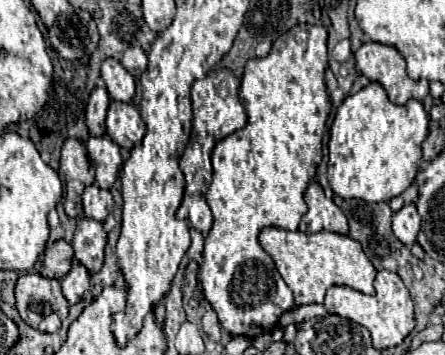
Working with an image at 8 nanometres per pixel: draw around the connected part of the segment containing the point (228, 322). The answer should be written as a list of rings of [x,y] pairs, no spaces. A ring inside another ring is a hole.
[[[298,25],[290,33],[278,37],[266,57],[250,59],[244,67],[238,93],[240,103],[248,113],[248,123],[244,129],[218,141],[212,151],[214,179],[208,187],[206,201],[214,215],[214,225],[206,237],[204,261],[198,271],[198,281],[206,301],[216,311],[220,325],[232,337],[242,335],[254,339],[262,333],[268,333],[278,325],[282,313],[296,309],[292,291],[274,269],[268,253],[264,253],[260,247],[258,233],[268,225],[296,231],[302,215],[308,211],[304,203],[304,189],[314,177],[322,159],[322,137],[332,109],[324,79],[328,67],[326,37],[326,27]]]

